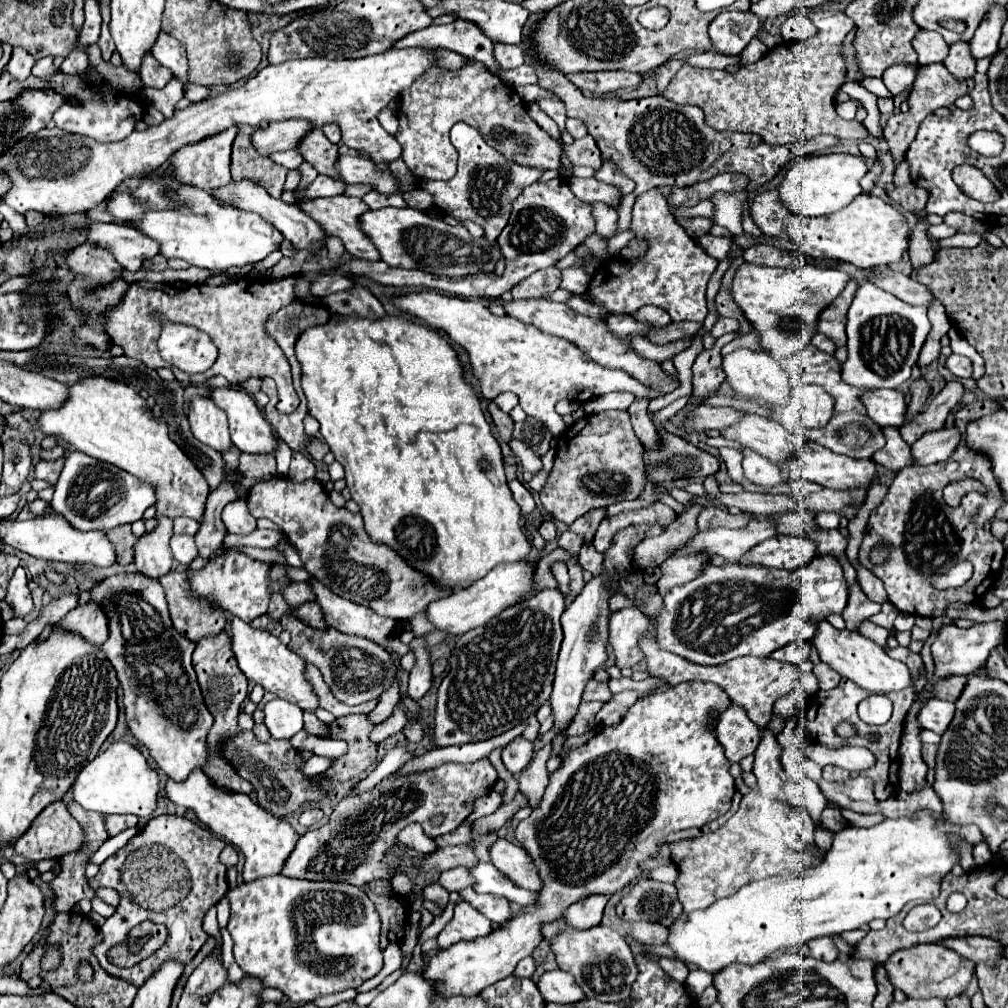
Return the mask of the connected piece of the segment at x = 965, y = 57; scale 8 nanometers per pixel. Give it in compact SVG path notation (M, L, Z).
M954 42L950 44L950 54L944 60L946 68L958 78L970 78L976 74L976 60L970 52L970 42Z

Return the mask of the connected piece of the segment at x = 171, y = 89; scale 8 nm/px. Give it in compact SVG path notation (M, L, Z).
M174 76L162 90L146 88L144 94L148 96L150 104L154 108L158 108L164 114L164 118L168 120L168 118L172 118L176 104L182 100L182 82L178 82L178 78Z

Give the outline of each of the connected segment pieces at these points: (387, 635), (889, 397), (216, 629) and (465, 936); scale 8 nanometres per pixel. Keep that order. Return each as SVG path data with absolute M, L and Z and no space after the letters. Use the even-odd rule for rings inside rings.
M310 580L308 584L310 584L310 588L312 588L314 596L316 596L314 602L320 606L326 624L330 624L332 628L336 628L336 630L340 630L340 632L346 632L346 634L366 636L366 638L370 638L370 640L374 640L374 642L378 642L378 644L384 644L384 648L398 652L400 656L404 656L404 654L408 652L408 648L400 642L400 638L398 638L398 634L396 634L396 620L392 620L392 618L382 618L382 616L378 616L376 612L370 612L370 608L362 608L360 604L354 604L354 602L350 602L350 600L342 600L340 596L334 596L334 592L330 592L330 590L324 588L322 584L318 584L318 580Z
M870 390L860 396L868 416L880 426L902 426L906 400L900 390Z
M182 572L162 576L160 584L166 592L172 624L184 638L200 642L208 636L216 638L224 630L224 624L228 622L224 612L214 612L212 608L206 608L202 600L194 600L190 588L186 588L186 576L182 576Z
M458 902L454 906L452 920L438 934L438 946L448 948L458 940L474 940L478 936L486 936L492 930L492 922L486 920L480 912L476 912L468 902Z

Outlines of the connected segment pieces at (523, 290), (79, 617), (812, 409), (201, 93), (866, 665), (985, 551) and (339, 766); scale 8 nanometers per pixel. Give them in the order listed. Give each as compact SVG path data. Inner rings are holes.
M556 266L534 272L512 288L512 298L542 298L560 286L560 270Z
M86 602L84 606L78 606L70 610L58 624L56 628L64 632L74 632L92 646L102 646L108 638L106 632L106 616L102 616L102 608L96 604Z
M798 384L790 404L796 408L806 428L822 428L834 416L834 398L816 384Z
M190 84L190 86L186 86L186 90L184 90L184 100L186 100L186 102L199 102L208 95L208 88L206 89L206 87L196 84Z
M828 620L818 622L816 634L812 638L812 646L818 650L818 656L822 662L834 668L840 676L850 678L864 690L870 690L876 694L888 694L894 690L902 690L910 684L910 670L906 668L906 664L890 658L882 646L860 636L858 632L850 632L846 628L836 630Z
M962 440L956 446L954 456L946 462L938 462L930 466L906 466L896 472L896 478L888 490L888 496L868 518L864 540L858 552L858 562L864 568L872 570L884 582L888 600L892 604L908 604L908 608L898 608L904 614L938 618L944 614L946 604L950 602L974 604L998 582L998 572L1002 570L1002 562L1006 556L1002 542L996 540L992 534L984 532L984 522L992 518L1002 504L1004 500L998 490L998 482L994 480L990 472L990 464L986 464L982 456L968 452L966 442ZM956 468L962 468L960 476ZM964 476L980 480L988 488L988 492L984 496L974 494L970 498L970 506L966 508L964 506L952 508L944 502L942 488L948 482L956 478L964 478ZM976 510L980 510L978 518L968 522L968 516L974 514ZM882 540L894 546L892 556L888 564L872 566L868 562L868 554L872 546L876 546ZM972 542L980 542L980 544L972 544ZM960 562L970 562L974 566L974 574L964 586L946 588L946 590L938 590L932 586L932 580L940 578L944 572L948 572L952 566Z
M354 714L336 718L332 724L326 724L328 736L326 738L340 738L348 742L348 752L340 758L334 758L332 766L316 776L320 784L334 784L352 778L360 778L368 768L376 764L378 744L370 740L370 732L376 724L370 722L368 714Z

